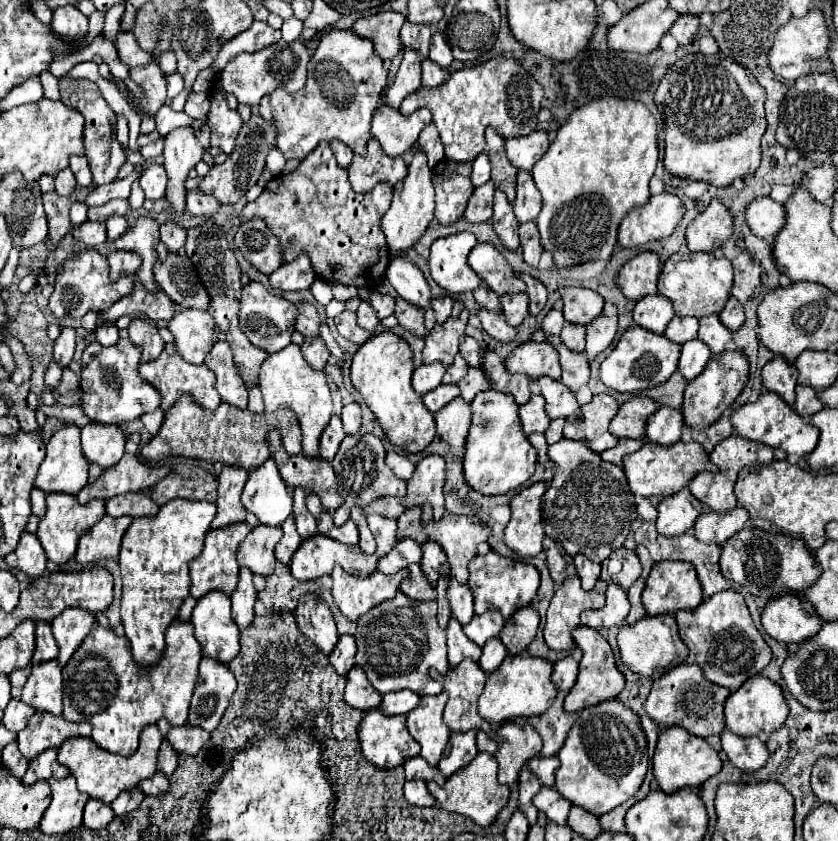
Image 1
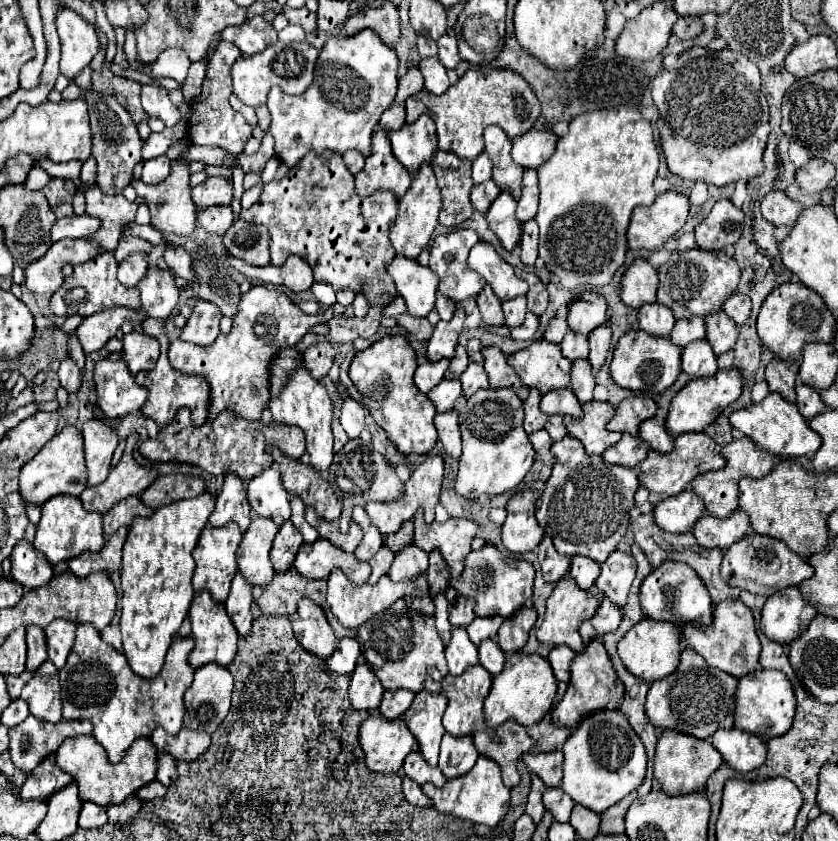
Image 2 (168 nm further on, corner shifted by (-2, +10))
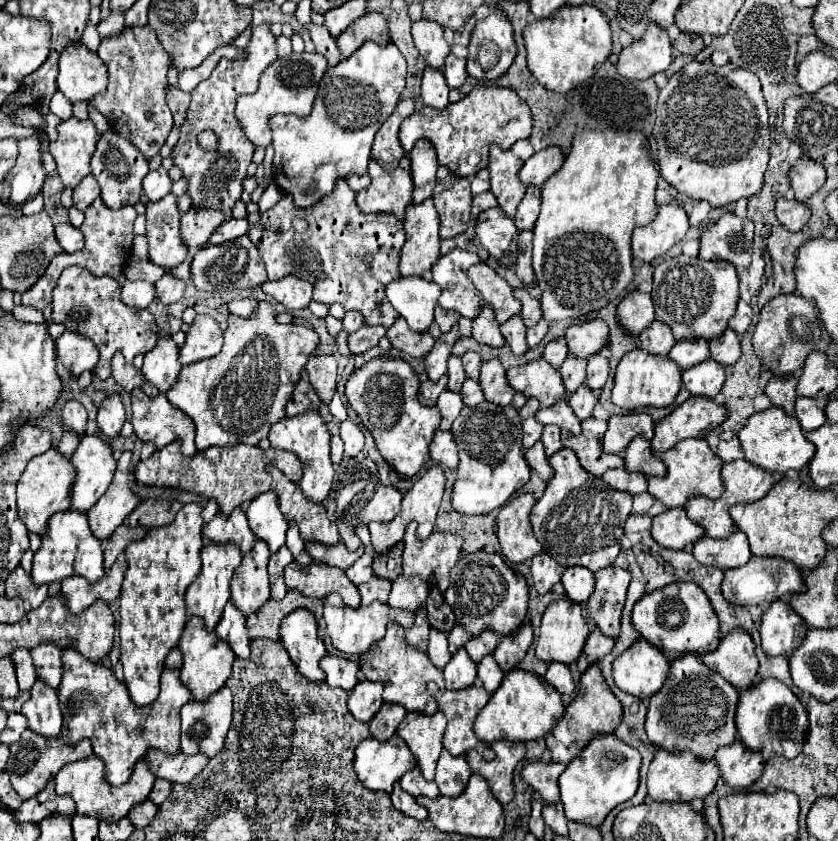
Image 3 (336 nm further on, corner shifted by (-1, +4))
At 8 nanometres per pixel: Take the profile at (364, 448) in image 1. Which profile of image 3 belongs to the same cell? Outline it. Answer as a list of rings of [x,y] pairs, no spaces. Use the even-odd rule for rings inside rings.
[[[345,458],[341,462],[341,470],[337,472],[337,476],[341,476],[341,478],[333,480],[333,490],[329,492],[327,502],[323,502],[323,506],[325,506],[331,522],[339,528],[341,542],[351,552],[355,552],[361,546],[361,540],[355,534],[355,526],[369,524],[369,522],[389,522],[389,520],[393,520],[401,510],[403,494],[393,486],[383,486],[379,482],[379,478],[373,478],[373,476],[377,476],[377,468],[375,468],[373,462],[367,462],[367,460],[359,460],[355,464],[355,460]]]

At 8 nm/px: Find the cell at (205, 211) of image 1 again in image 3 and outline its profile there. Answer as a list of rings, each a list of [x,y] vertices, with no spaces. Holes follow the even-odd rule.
[[[231,218],[229,222],[223,222],[223,226],[219,226],[215,230],[215,234],[211,236],[211,244],[223,244],[223,242],[235,240],[235,238],[247,234],[247,230],[249,230],[247,218]]]

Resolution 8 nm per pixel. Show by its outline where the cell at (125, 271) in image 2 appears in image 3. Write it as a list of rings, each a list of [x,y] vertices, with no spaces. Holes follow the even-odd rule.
[[[127,280],[123,290],[121,290],[121,300],[131,308],[143,310],[155,300],[155,288],[151,282],[143,282],[143,280],[129,282]]]

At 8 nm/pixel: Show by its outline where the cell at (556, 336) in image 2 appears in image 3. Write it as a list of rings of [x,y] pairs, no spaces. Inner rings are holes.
[[[559,338],[559,340],[549,342],[549,344],[545,346],[543,358],[545,358],[551,366],[555,366],[555,368],[559,370],[559,368],[561,368],[561,362],[565,362],[565,358],[567,358],[567,344],[565,344],[565,340]]]

